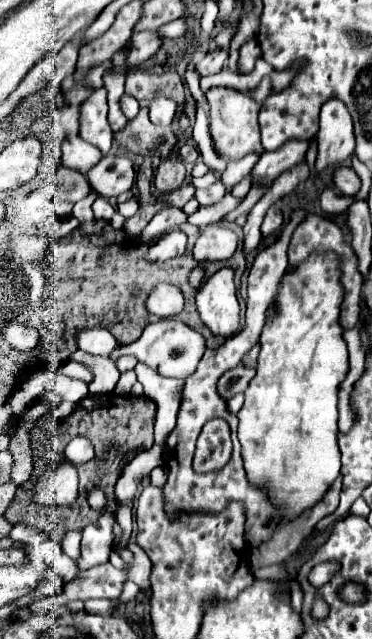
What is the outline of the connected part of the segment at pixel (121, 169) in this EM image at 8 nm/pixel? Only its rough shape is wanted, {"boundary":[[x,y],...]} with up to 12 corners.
{"boundary":[[106,154],[86,176],[104,198],[134,184],[132,162]]}

